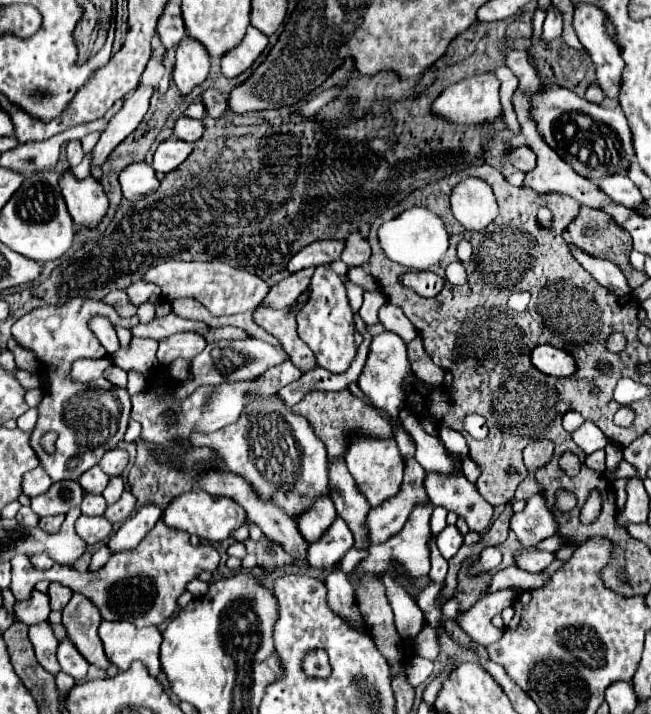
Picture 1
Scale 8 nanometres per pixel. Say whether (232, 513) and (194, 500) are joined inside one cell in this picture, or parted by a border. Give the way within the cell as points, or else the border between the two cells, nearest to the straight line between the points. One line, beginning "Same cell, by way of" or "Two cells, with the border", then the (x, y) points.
Same cell, by way of (230, 504), (212, 511)

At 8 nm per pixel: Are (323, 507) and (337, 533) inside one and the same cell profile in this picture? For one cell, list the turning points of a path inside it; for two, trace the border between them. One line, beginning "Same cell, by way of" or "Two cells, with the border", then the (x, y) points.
Two cells, with the border (308, 543), (320, 539), (321, 535), (329, 528), (329, 525), (336, 521), (338, 514)

